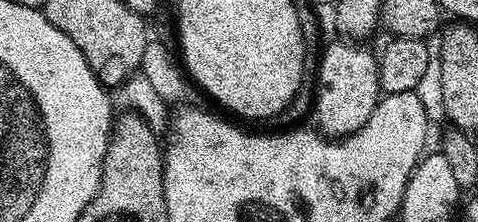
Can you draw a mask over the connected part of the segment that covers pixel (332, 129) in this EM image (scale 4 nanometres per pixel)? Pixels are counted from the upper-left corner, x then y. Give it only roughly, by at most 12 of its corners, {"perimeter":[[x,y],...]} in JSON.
{"perimeter":[[321,50],[317,128],[330,139],[368,123],[380,100],[375,50]]}

